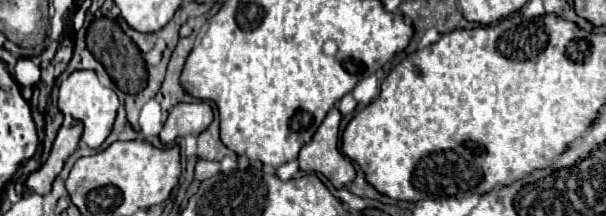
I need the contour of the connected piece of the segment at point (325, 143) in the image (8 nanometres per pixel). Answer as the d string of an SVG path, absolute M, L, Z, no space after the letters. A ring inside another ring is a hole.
M333 107L317 133L313 135L311 143L307 143L299 153L299 165L305 173L317 173L327 177L337 189L351 183L355 179L353 163L339 151L339 123L341 113Z

